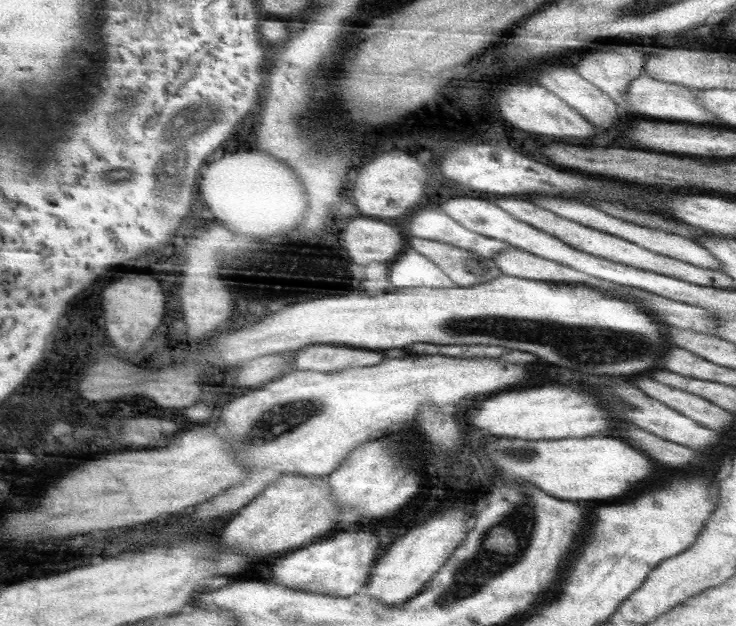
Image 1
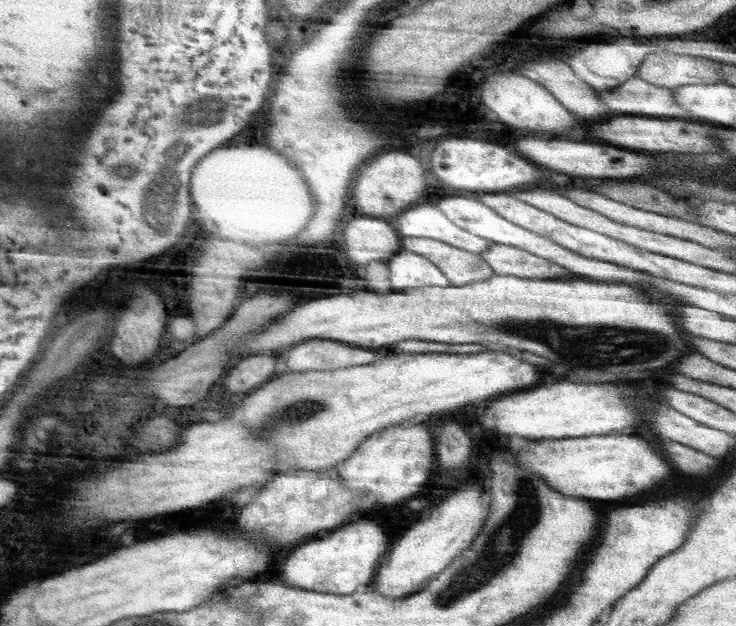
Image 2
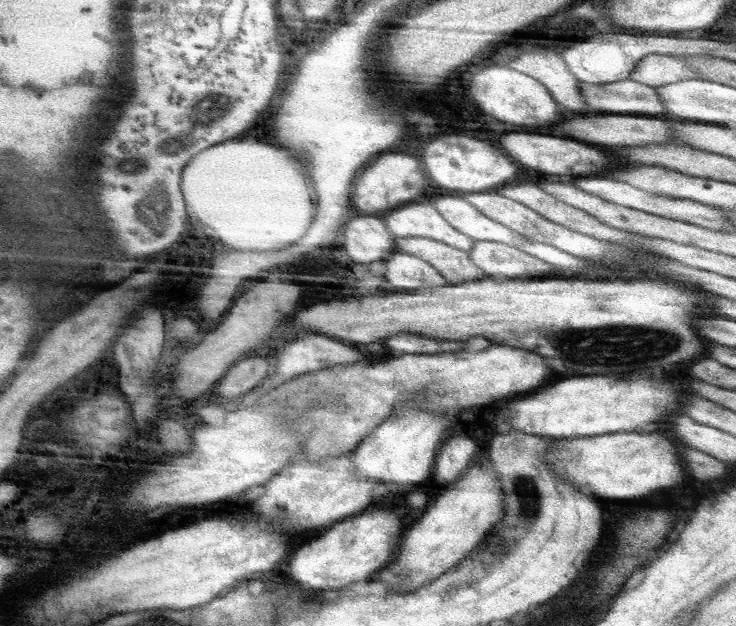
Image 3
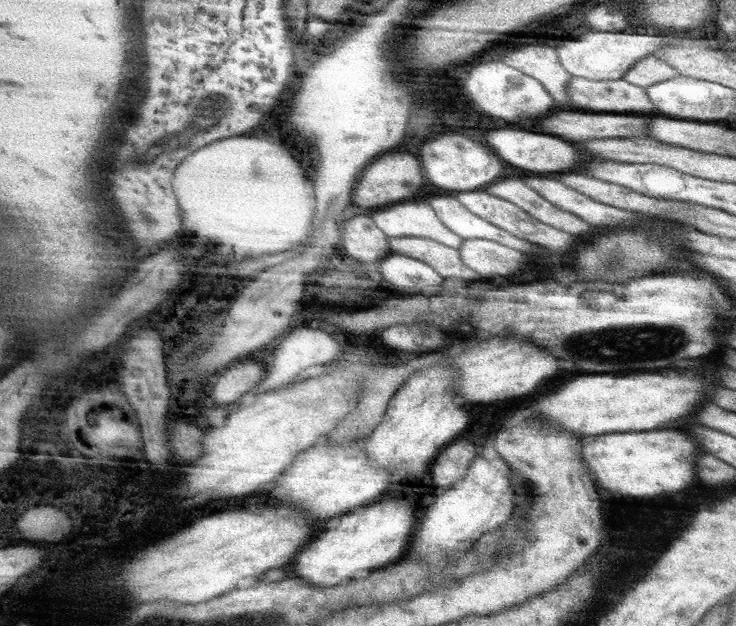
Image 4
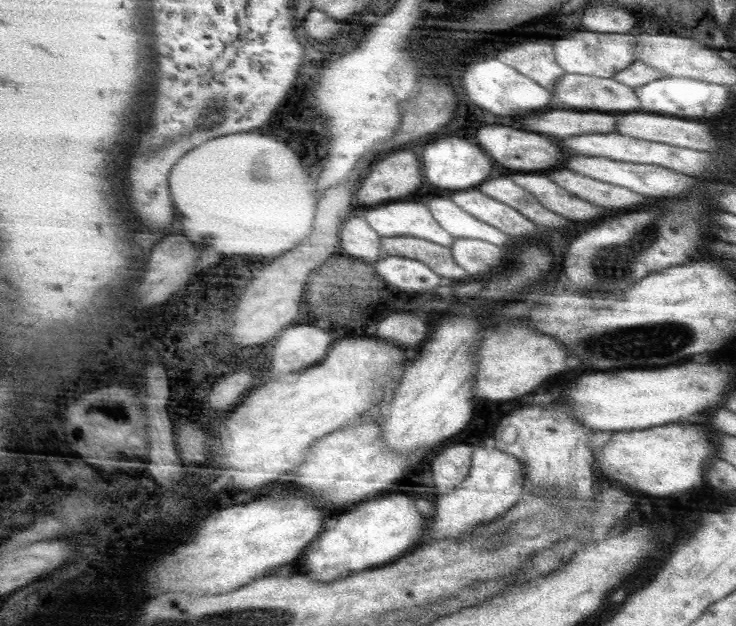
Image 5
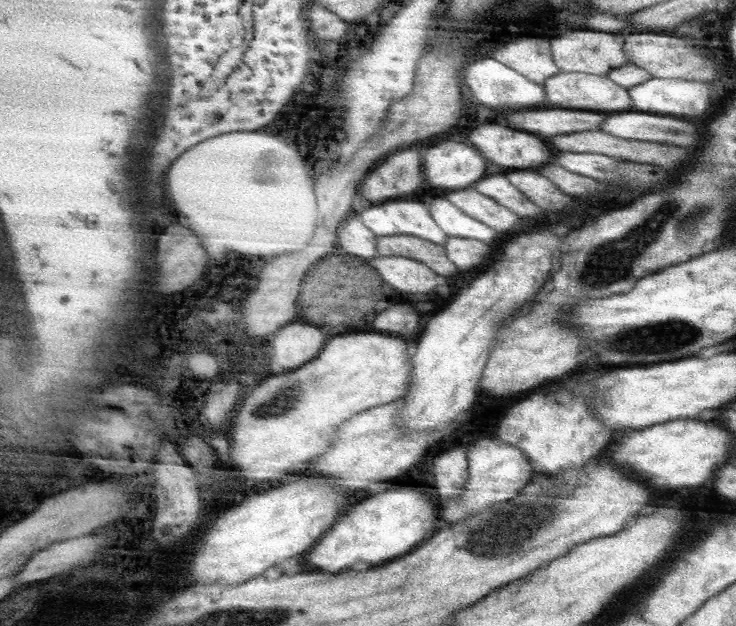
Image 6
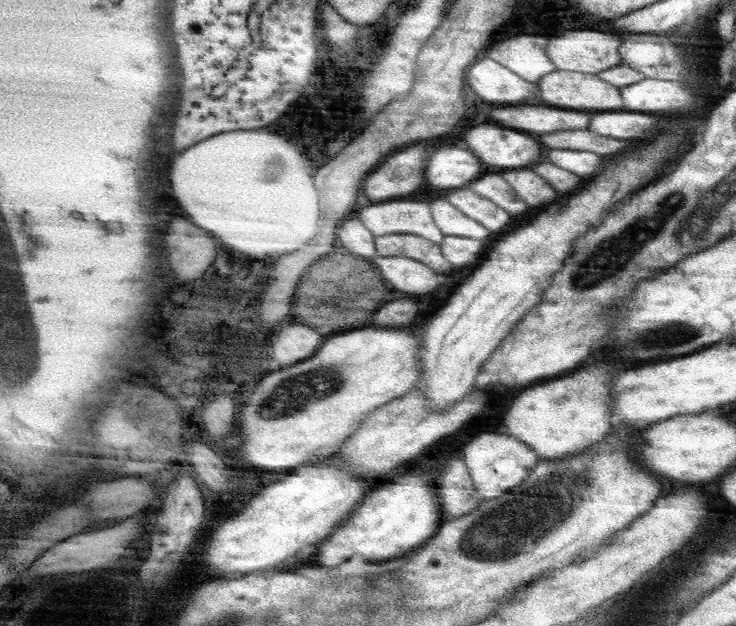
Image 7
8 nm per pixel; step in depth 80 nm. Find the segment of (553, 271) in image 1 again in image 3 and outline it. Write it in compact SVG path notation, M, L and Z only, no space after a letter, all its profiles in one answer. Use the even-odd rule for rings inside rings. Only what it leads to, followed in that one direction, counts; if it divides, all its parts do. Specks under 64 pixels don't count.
M478 240L468 251L471 260L491 276L523 278L545 276L553 272L553 266L520 248L490 240Z

